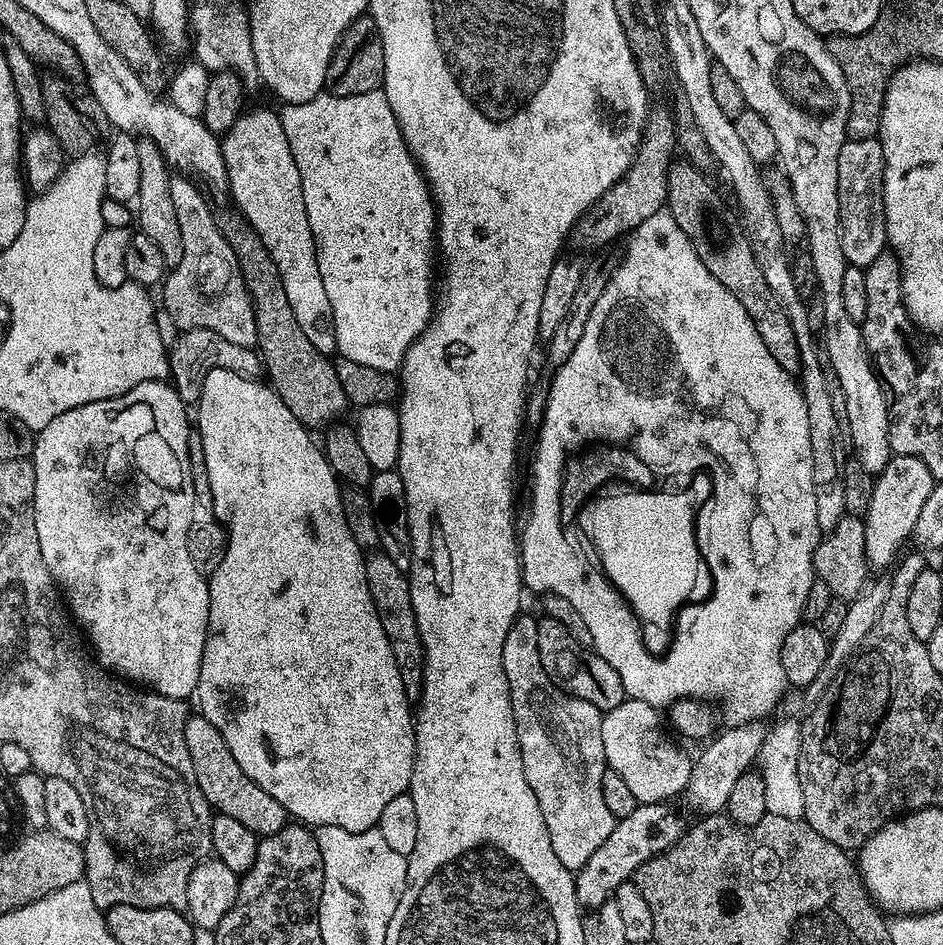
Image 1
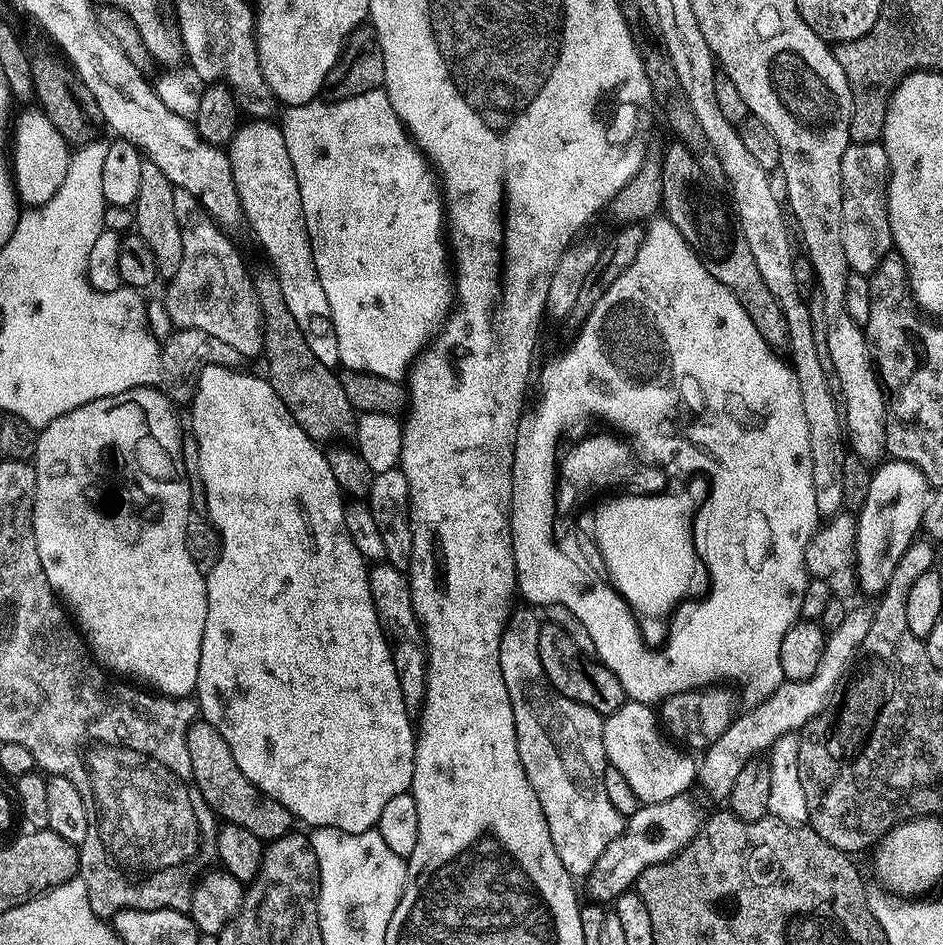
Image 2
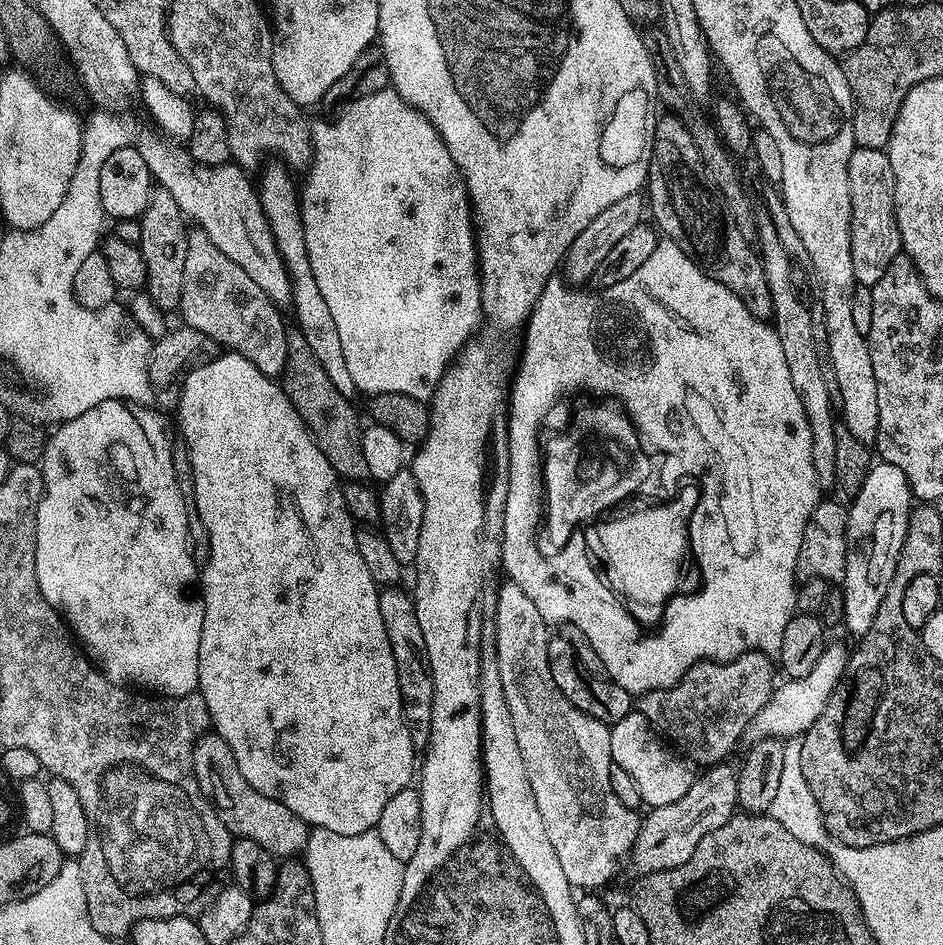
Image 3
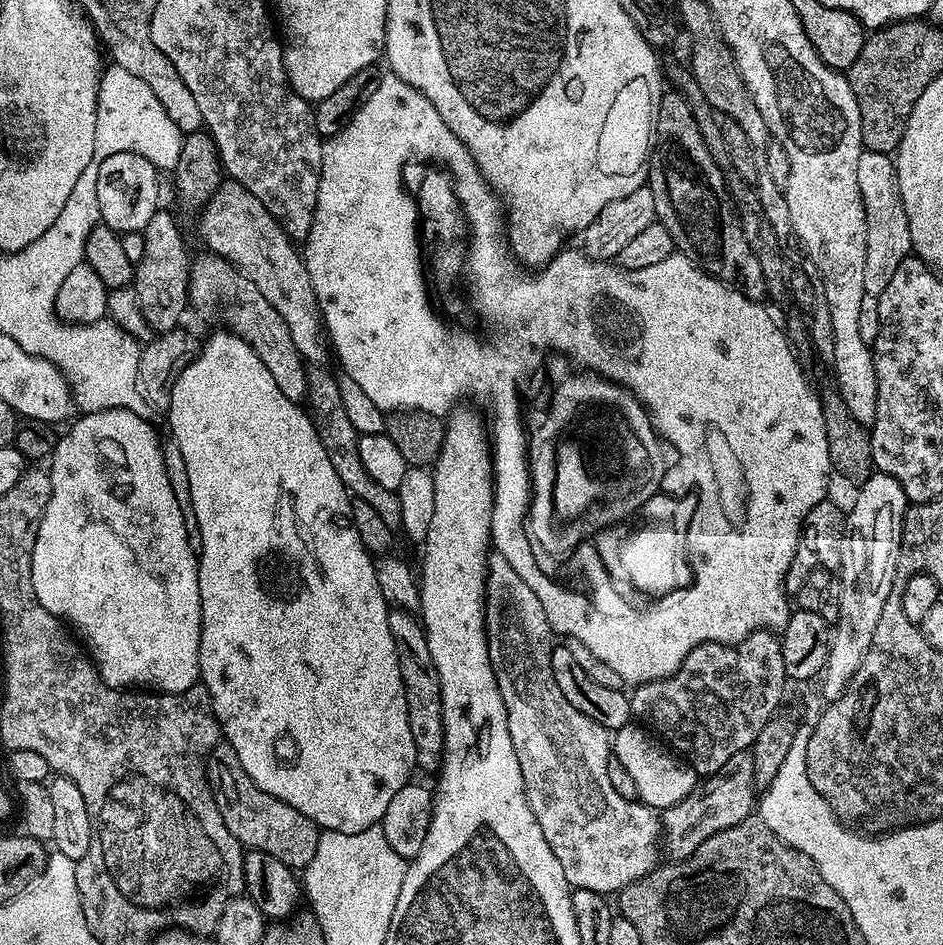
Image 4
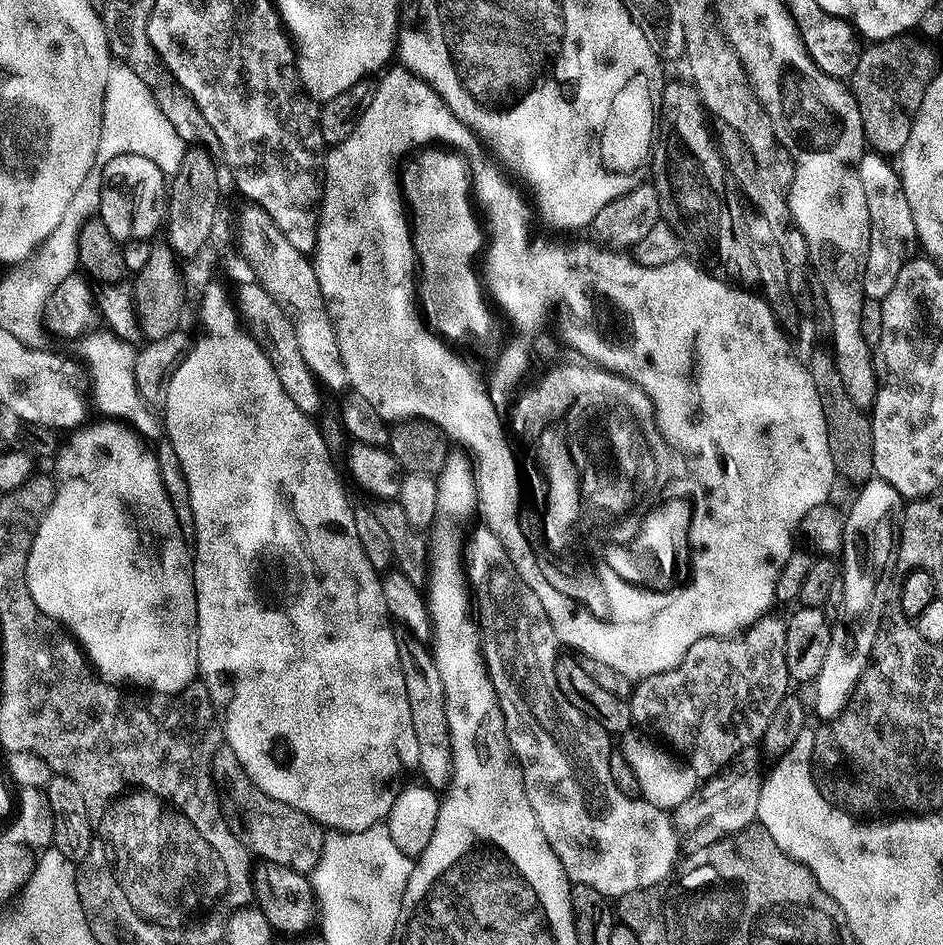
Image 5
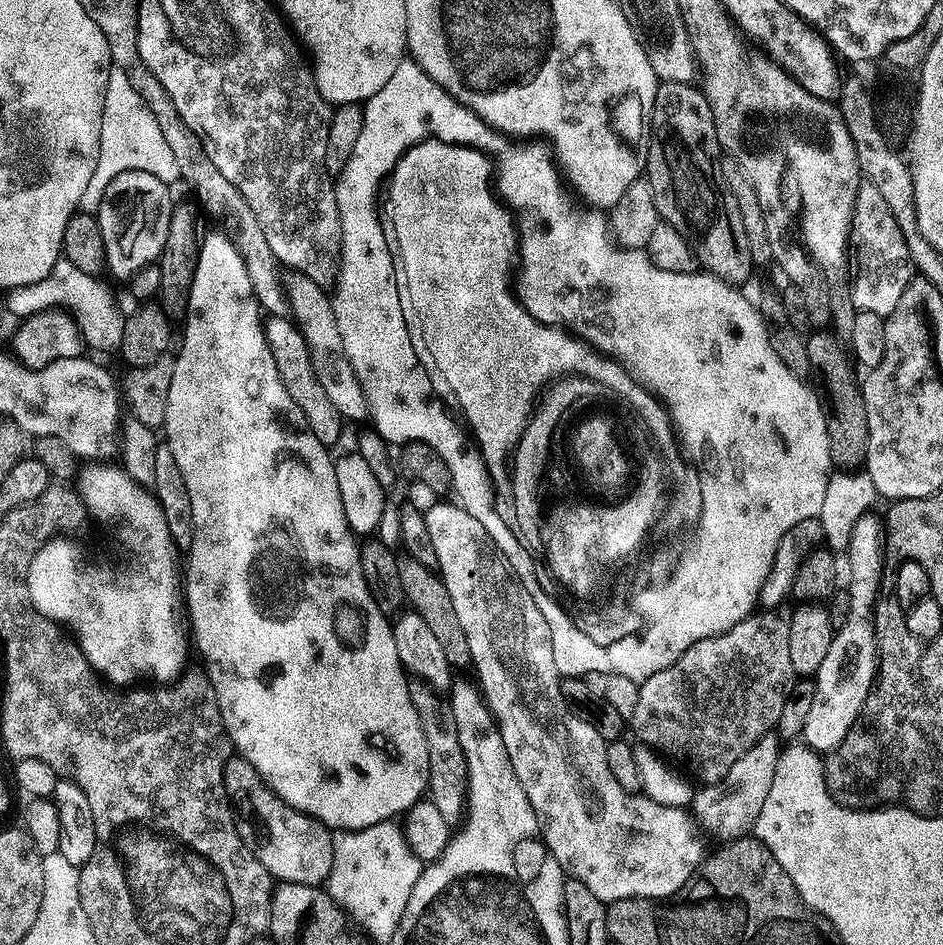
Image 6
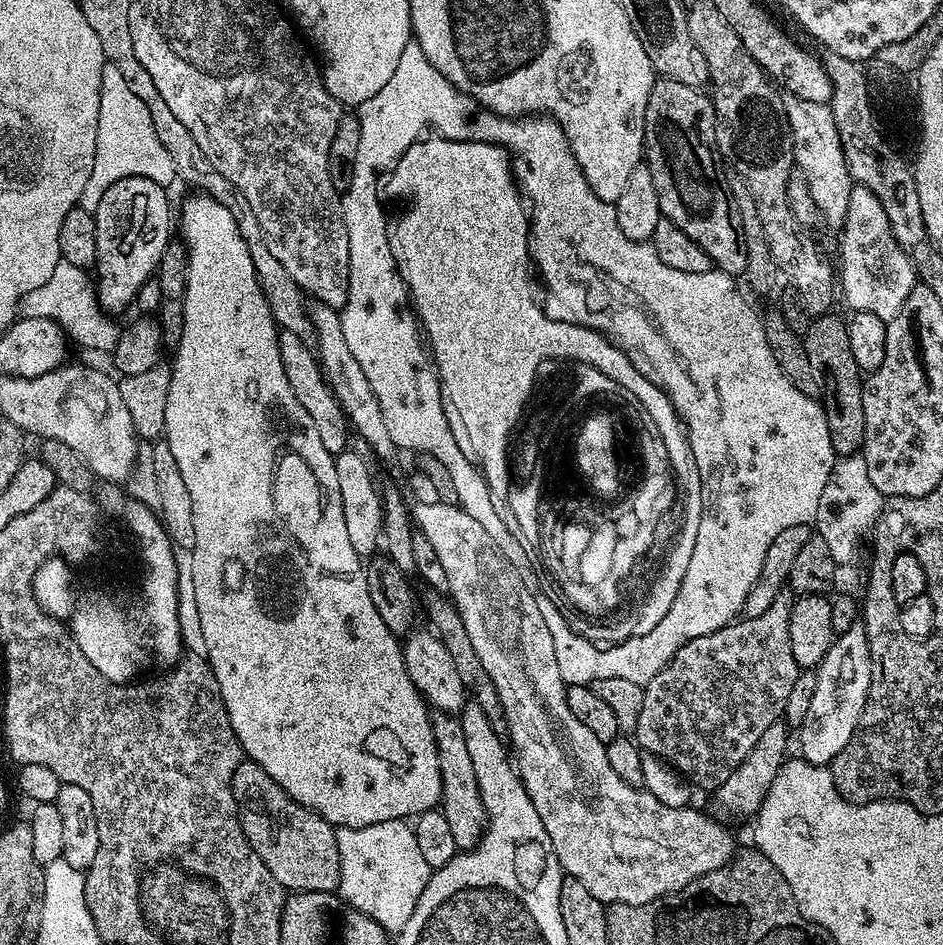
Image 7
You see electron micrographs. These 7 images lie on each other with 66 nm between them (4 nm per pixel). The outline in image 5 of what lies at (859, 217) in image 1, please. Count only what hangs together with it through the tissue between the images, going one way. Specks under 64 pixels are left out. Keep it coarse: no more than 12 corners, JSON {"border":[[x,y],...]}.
{"border":[[887,159],[860,160],[868,207],[864,294],[879,302],[917,243]]}

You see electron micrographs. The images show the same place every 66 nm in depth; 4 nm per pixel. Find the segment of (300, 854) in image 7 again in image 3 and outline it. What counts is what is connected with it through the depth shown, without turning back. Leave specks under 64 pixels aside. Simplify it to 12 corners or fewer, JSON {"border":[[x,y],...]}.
{"border":[[215,730],[194,746],[202,794],[233,837],[299,857],[308,823],[254,790]]}

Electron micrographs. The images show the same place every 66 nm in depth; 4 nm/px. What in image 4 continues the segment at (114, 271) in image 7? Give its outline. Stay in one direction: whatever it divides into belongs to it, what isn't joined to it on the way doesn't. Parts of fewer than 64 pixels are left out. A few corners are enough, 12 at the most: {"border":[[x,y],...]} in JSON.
{"border":[[137,152],[98,166],[102,223],[143,233],[161,207],[156,165]]}

